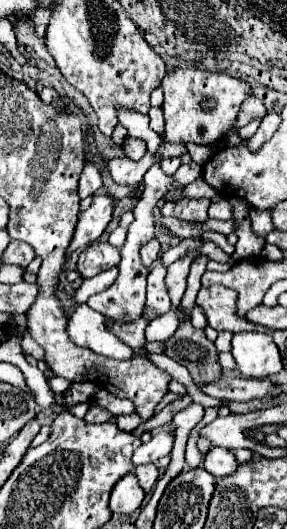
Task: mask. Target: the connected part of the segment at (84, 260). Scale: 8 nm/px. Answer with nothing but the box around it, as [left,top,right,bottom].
[78,243,120,277]

